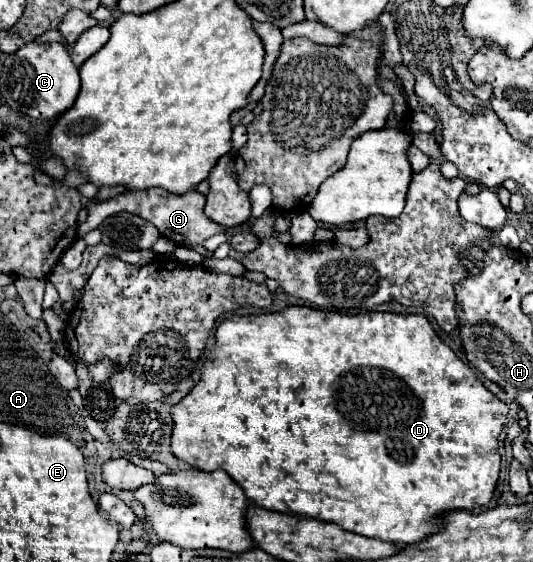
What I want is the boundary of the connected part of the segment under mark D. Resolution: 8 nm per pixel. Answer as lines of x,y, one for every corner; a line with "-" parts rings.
289,306
281,312
227,318
217,326
215,338
217,342
201,368
197,386
171,408
171,452
193,468
205,472
225,470
257,506
283,514
319,518
369,538
381,538
397,544
417,544
439,530
437,524
441,522
437,520
441,520
441,516
453,510
473,510
475,506
485,506
493,498
501,466
497,438
507,420
509,408
481,384
471,366
459,360
455,352
441,342
423,314
373,311
348,315
307,306

